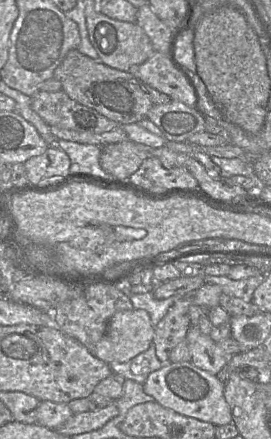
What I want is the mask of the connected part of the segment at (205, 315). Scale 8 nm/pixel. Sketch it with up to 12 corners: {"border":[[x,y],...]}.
{"border":[[221,307],[189,308],[190,326],[219,342],[231,338],[231,316]]}

